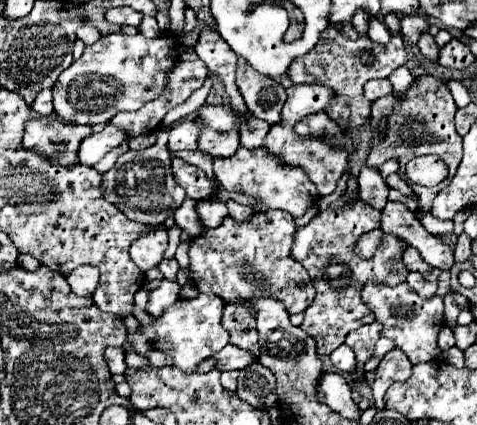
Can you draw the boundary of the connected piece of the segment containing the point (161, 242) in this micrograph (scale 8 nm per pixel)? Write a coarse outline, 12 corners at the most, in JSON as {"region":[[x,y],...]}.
{"region":[[162,224],[148,226],[130,246],[140,270],[156,268],[168,246]]}

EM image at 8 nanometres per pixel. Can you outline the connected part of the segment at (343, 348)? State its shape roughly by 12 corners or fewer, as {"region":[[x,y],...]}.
{"region":[[345,343],[329,357],[338,371],[356,368],[355,354]]}

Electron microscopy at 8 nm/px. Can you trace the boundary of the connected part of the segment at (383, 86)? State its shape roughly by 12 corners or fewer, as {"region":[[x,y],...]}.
{"region":[[368,80],[364,94],[370,102],[390,94],[388,80]]}

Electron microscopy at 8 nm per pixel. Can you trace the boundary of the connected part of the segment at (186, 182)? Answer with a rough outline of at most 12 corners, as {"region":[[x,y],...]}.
{"region":[[172,158],[172,172],[188,198],[204,200],[220,190],[200,168]]}

